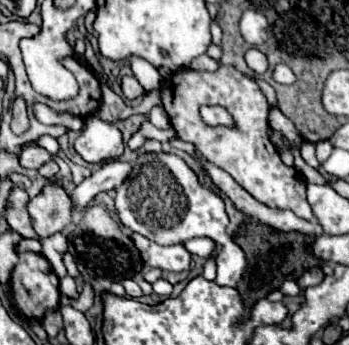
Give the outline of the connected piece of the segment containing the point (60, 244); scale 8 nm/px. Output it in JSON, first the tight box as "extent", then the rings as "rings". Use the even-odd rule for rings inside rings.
{"extent":[41,234,67,278],"rings":[[[55,234],[55,236],[49,236],[49,238],[43,238],[41,240],[41,254],[51,262],[53,270],[57,272],[59,278],[67,276],[67,270],[65,270],[65,264],[63,264],[63,254],[67,252],[67,238],[65,234]]]}

